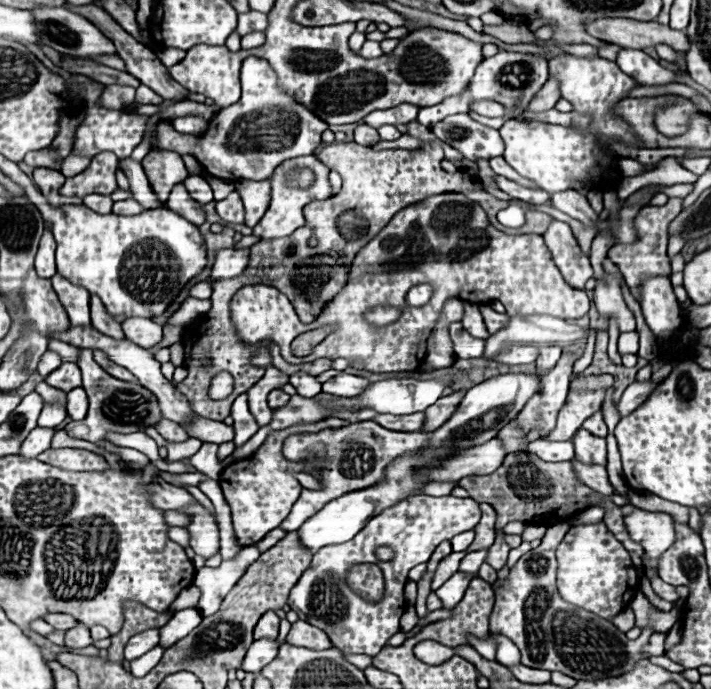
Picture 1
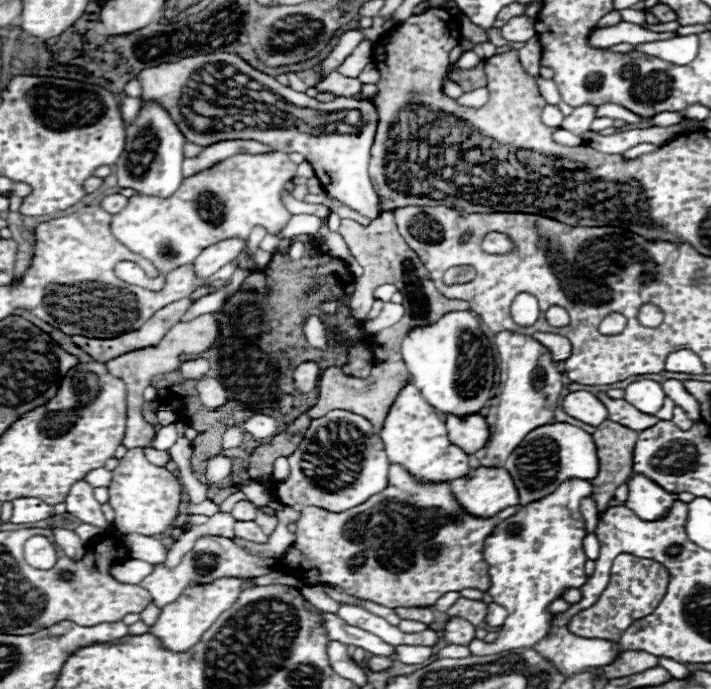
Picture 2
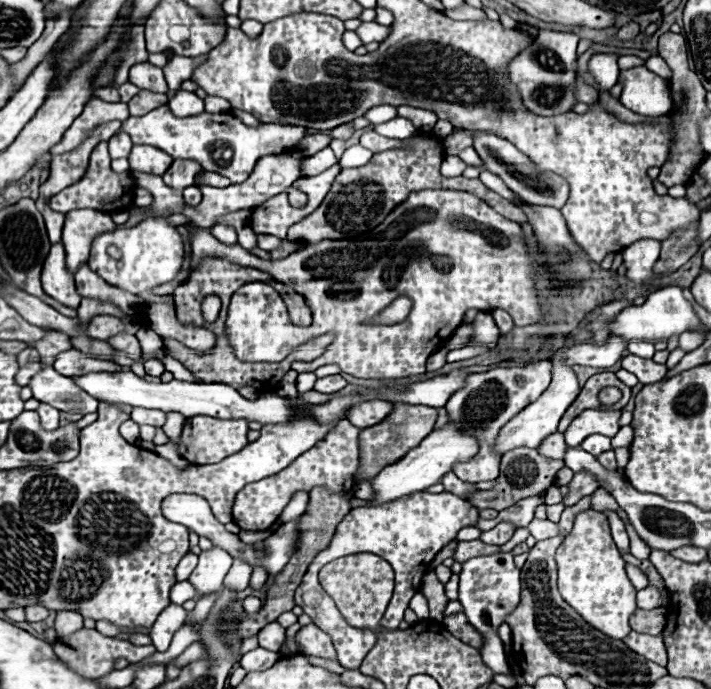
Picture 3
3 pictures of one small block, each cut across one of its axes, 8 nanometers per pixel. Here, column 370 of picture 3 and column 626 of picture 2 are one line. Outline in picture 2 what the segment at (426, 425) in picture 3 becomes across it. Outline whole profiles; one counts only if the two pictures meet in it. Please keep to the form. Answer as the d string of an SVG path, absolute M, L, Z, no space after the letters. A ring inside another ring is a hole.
M604 420L604 424L600 424L592 436L598 448L600 472L596 478L590 480L590 484L592 484L592 496L602 514L602 510L606 510L606 504L614 498L614 490L632 476L632 452L638 440L638 432L632 432L630 428L624 428L622 424L616 424L612 420Z

